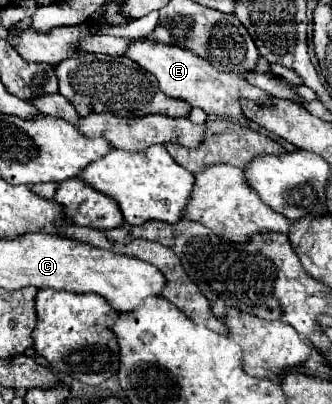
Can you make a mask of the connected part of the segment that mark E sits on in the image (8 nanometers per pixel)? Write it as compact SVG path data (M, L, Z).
M135 38L135 40L131 40L125 56L131 58L133 62L137 62L147 72L151 72L157 78L159 88L167 96L181 98L181 100L189 102L191 106L197 106L197 108L205 110L209 116L239 120L239 118L243 118L239 98L253 100L257 104L271 104L271 100L273 100L261 88L251 86L241 76L231 74L231 72L219 72L207 60L203 60L201 56L195 56L191 50L179 48L179 46L173 46L173 44L159 44L151 38Z

